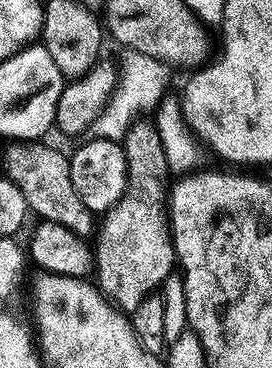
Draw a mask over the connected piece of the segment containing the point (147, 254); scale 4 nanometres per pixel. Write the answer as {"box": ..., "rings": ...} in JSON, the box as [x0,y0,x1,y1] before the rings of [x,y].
{"box":[95,180,176,313],"rings":[[[136,180],[131,185],[126,185],[126,194],[118,199],[118,203],[105,212],[103,223],[97,232],[98,243],[95,242],[95,266],[97,286],[104,295],[112,300],[121,310],[133,313],[140,305],[138,299],[144,299],[147,295],[155,292],[158,285],[164,282],[176,267],[174,254],[173,234],[169,227],[167,213],[167,185],[157,184],[151,186]]]}

